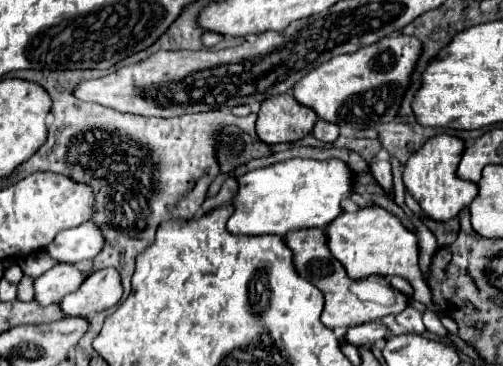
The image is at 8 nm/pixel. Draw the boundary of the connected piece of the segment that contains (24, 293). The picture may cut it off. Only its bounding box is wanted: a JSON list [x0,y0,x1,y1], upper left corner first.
[18,276,34,302]

